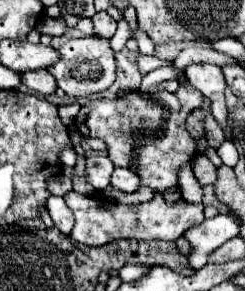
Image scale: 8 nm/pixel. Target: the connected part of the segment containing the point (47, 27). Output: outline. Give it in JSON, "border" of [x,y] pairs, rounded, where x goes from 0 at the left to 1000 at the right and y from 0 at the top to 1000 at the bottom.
{"border":[[[184,58],[184,65],[176,65],[176,79],[159,79],[159,86],[151,86],[151,100],[159,100],[159,113],[200,113],[200,120],[216,127],[216,120],[249,120],[273,93],[265,93],[257,79],[241,79],[241,72],[224,72],[224,65],[208,65],[208,58]]]}

